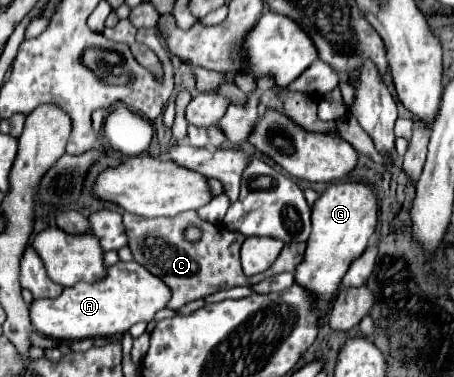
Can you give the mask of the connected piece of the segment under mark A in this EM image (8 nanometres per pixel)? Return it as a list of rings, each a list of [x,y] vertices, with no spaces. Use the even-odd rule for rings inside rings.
[[[117,262],[107,268],[105,280],[63,288],[63,294],[53,300],[33,300],[31,322],[37,332],[55,340],[85,340],[85,338],[111,338],[127,332],[137,322],[151,322],[171,298],[169,286],[155,274],[149,274],[137,262]]]

